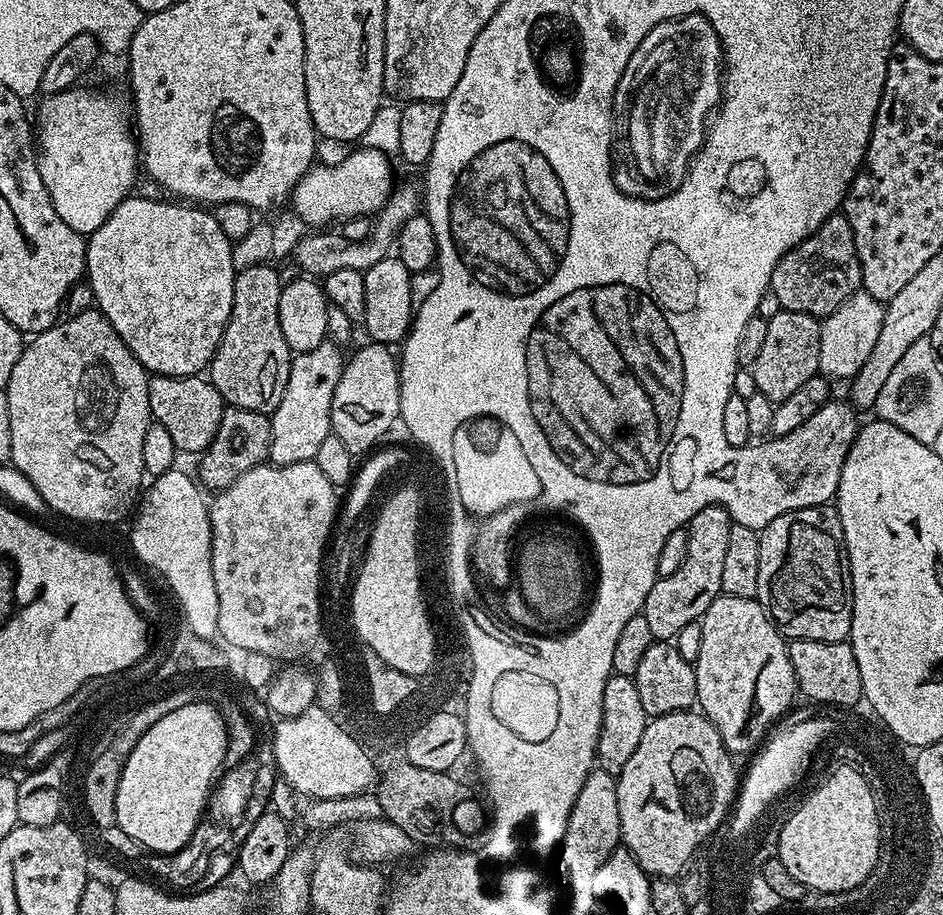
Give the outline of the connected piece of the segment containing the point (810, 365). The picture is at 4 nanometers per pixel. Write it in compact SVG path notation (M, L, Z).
M776 310L773 316L767 317L767 321L766 339L758 358L752 364L750 375L756 383L755 391L770 398L773 404L777 405L790 398L790 394L794 394L794 390L798 390L802 382L819 373L818 354L822 350L821 321L810 314L783 310Z

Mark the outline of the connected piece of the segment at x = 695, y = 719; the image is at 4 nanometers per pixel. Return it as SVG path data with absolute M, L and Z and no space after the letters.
M699 711L671 712L649 719L638 750L634 750L630 762L622 766L616 777L620 838L623 847L632 851L649 877L679 877L679 872L687 869L687 858L692 848L696 848L696 840L701 840L704 832L714 830L717 822L725 822L738 795L732 760L733 753L722 742L718 730Z

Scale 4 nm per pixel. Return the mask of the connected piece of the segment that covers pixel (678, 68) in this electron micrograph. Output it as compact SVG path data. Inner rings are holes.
M693 14L690 16L677 16L660 21L642 38L638 50L626 62L626 70L616 87L614 102L612 103L612 154L614 157L614 175L616 185L624 189L627 196L638 196L642 200L657 200L666 198L672 193L673 188L677 188L683 182L684 175L688 172L688 165L692 163L692 157L700 151L704 144L706 135L706 125L710 117L715 113L722 95L722 73L724 70L724 49L720 46L720 39L715 30L710 26L710 22L705 16Z

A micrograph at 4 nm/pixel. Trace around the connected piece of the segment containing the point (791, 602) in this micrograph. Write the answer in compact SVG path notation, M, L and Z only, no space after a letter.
M831 503L810 506L802 510L790 510L774 522L767 524L760 532L760 549L758 550L758 594L764 611L772 618L772 623L780 629L781 633L788 640L809 640L810 642L845 642L852 635L852 611L854 610L854 594L852 593L852 575L850 566L846 563L846 553L844 550L844 535L842 534L842 522L838 518L835 507Z

